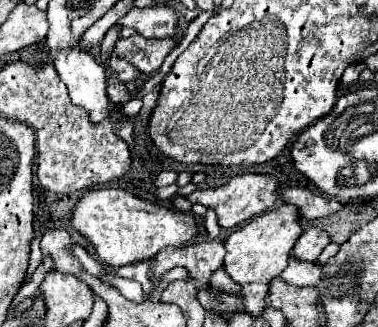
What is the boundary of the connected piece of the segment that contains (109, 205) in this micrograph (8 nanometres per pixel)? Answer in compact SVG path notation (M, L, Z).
M91 189L75 203L71 217L73 229L91 241L101 261L111 267L129 265L135 261L147 261L165 247L183 247L197 233L197 225L191 213L181 213L171 207L155 205L139 199L123 189Z

